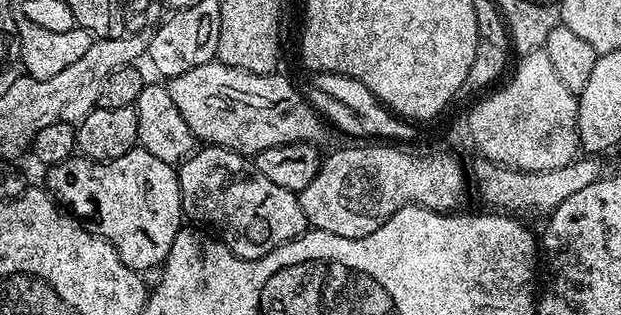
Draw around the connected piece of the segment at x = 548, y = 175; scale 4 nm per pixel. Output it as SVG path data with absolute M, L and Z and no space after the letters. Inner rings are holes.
M587 153L576 158L569 165L561 165L561 169L548 171L517 171L514 167L502 167L500 163L492 163L489 159L476 158L476 163L469 167L469 175L473 180L473 187L479 190L479 195L488 203L488 208L502 209L507 213L523 213L526 207L540 211L543 217L550 216L552 211L561 205L561 201L573 197L573 193L593 185L603 174L602 158Z

